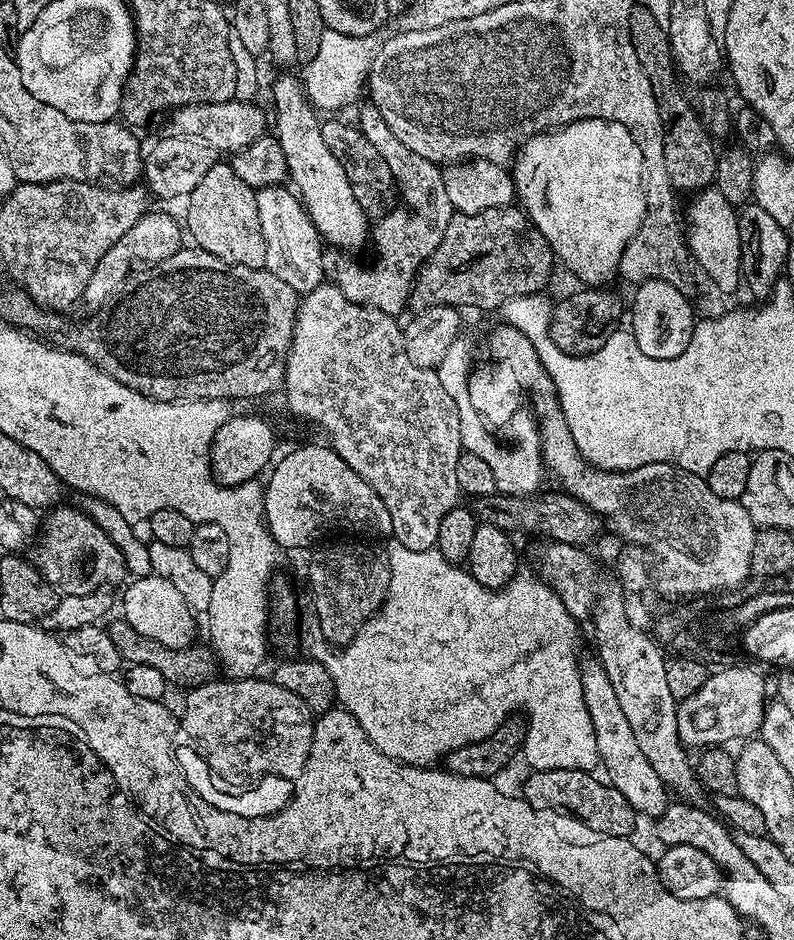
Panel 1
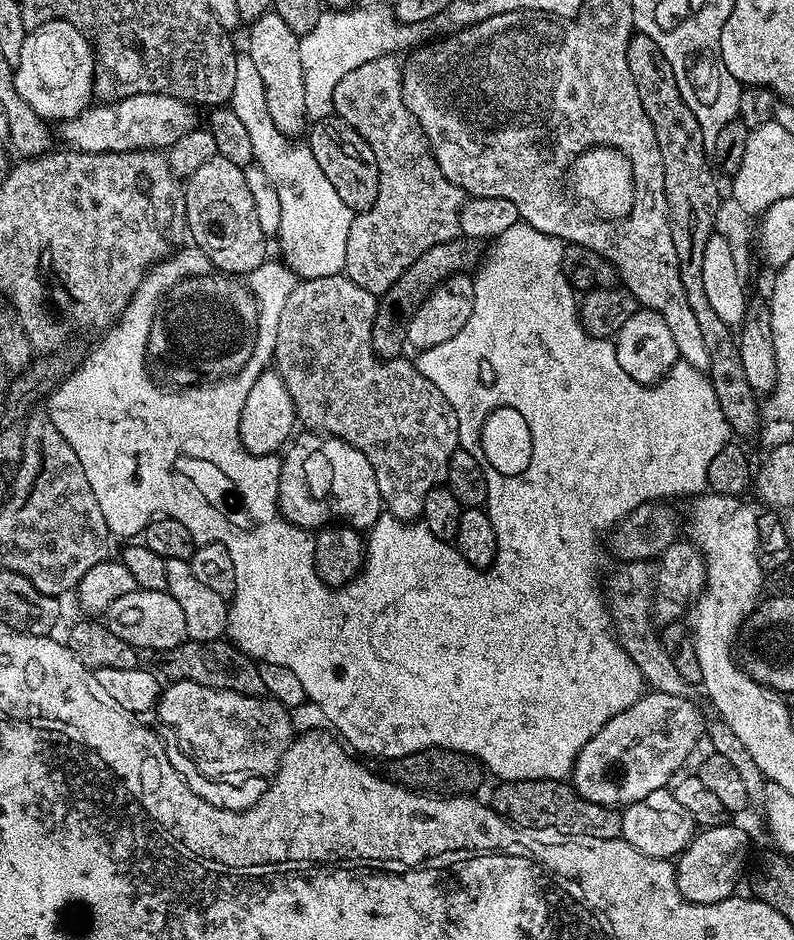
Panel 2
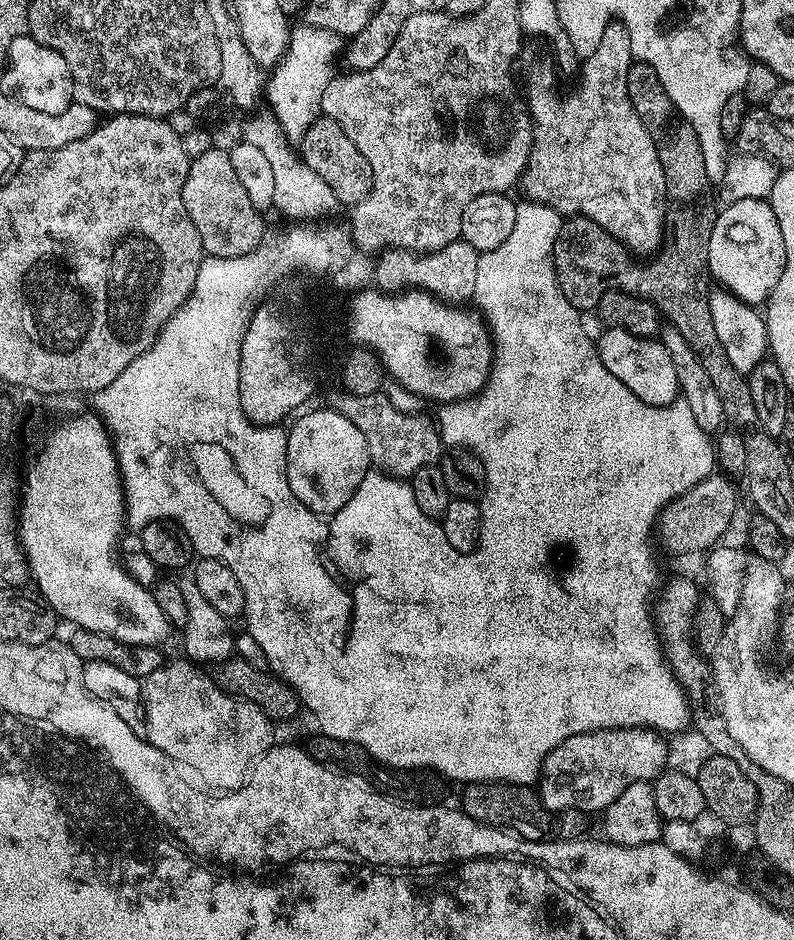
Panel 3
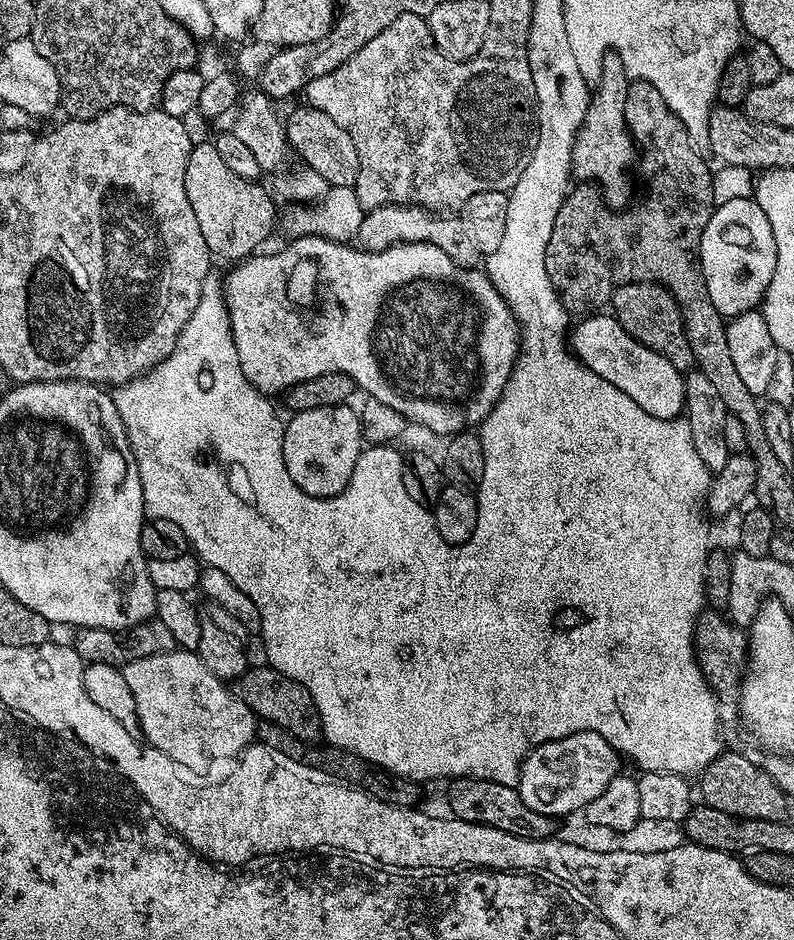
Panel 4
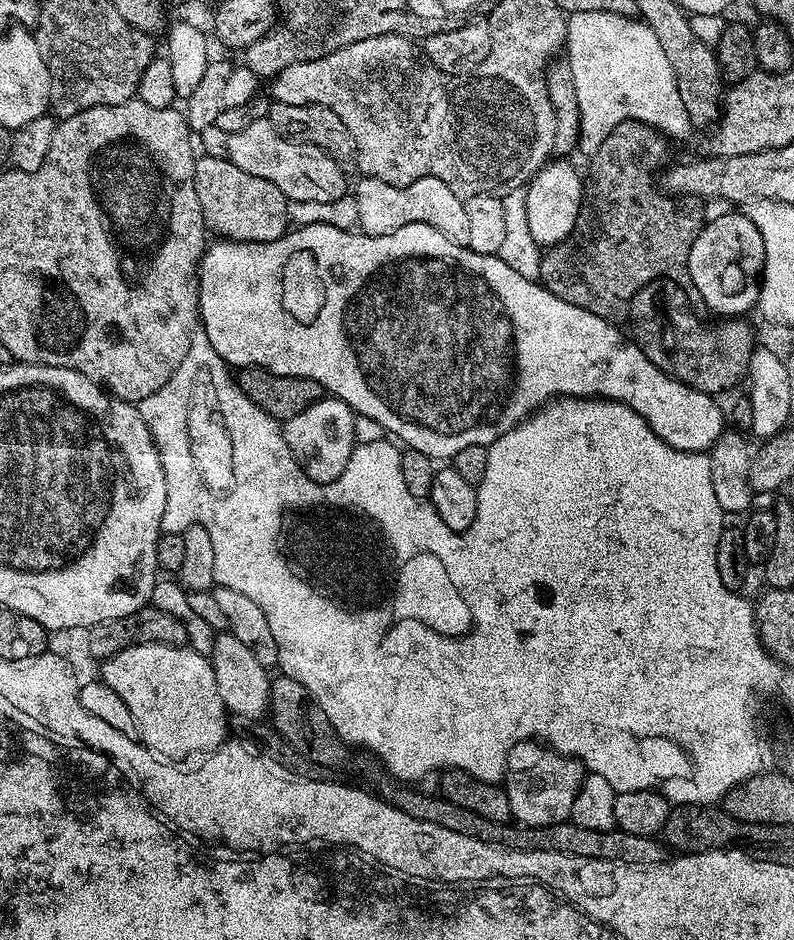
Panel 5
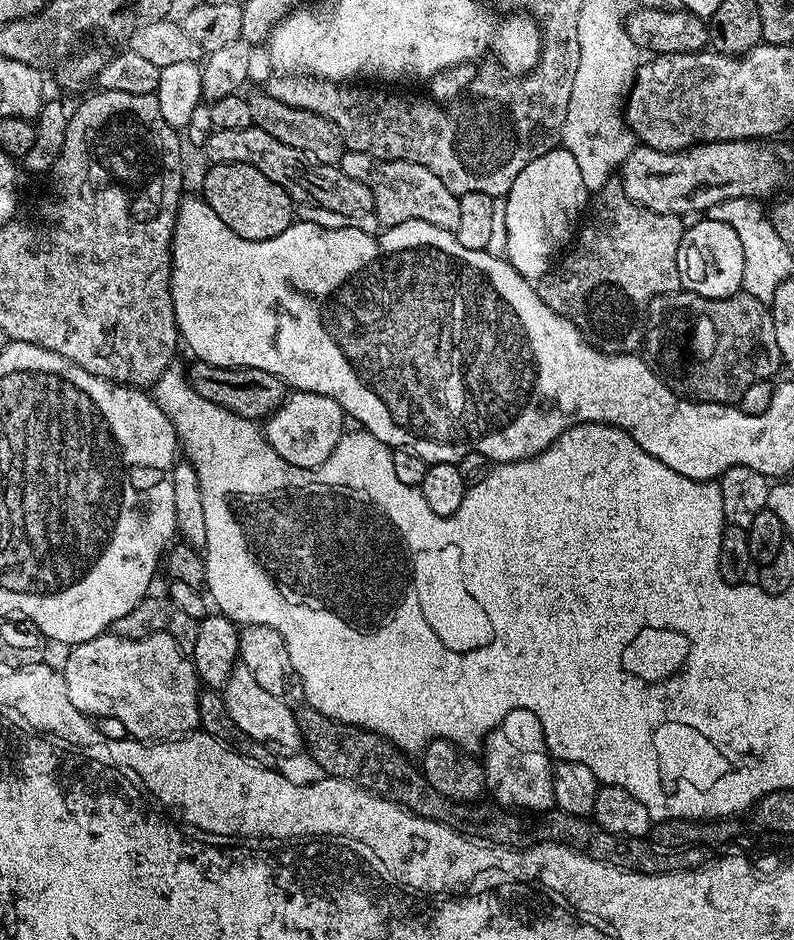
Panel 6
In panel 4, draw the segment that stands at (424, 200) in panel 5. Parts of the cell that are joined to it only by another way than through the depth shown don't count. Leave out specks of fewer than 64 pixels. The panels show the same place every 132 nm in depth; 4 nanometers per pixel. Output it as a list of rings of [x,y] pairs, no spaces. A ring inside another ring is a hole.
[[[387,204],[384,208],[373,208],[365,215],[358,237],[359,247],[369,252],[380,252],[391,244],[433,244],[438,246],[460,268],[475,268],[481,263],[482,253],[474,238],[456,214],[437,214],[435,211],[406,204]]]

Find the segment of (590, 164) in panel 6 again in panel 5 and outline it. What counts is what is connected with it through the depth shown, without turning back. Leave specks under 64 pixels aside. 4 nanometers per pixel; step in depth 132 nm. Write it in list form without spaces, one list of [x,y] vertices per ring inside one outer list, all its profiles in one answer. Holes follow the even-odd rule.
[[[573,12],[568,16],[567,52],[568,64],[552,62],[548,65],[548,93],[554,106],[554,122],[558,122],[558,127],[554,130],[557,153],[568,154],[564,152],[570,151],[580,136],[580,152],[584,158],[591,158],[598,146],[606,142],[610,130],[627,120],[649,124],[673,141],[684,140],[694,132],[694,126],[686,114],[686,106],[676,85],[674,70],[670,70],[670,62],[666,62],[666,54],[658,37],[647,24],[622,14]]]

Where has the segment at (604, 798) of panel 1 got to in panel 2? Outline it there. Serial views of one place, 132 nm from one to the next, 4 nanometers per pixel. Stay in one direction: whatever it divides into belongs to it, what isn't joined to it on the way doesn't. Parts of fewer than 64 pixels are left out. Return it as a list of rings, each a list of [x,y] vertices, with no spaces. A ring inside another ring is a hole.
[[[510,780],[497,783],[490,806],[517,828],[558,828],[570,836],[617,839],[622,830],[620,812],[598,802],[590,802],[564,780]]]

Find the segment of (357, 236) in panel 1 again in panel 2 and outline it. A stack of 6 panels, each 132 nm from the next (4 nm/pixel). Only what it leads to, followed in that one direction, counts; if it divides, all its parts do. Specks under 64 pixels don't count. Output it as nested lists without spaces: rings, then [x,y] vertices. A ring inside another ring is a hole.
[[[271,10],[259,16],[257,20],[251,21],[248,32],[248,46],[246,52],[254,60],[255,69],[259,71],[259,77],[262,78],[262,84],[266,90],[266,103],[270,110],[270,116],[274,120],[274,125],[278,126],[278,130],[289,138],[299,137],[300,132],[303,133],[306,128],[306,91],[303,82],[302,61],[299,54],[299,44],[301,37],[294,34],[294,30],[290,30],[290,26],[286,26],[286,22],[282,22],[282,18]]]

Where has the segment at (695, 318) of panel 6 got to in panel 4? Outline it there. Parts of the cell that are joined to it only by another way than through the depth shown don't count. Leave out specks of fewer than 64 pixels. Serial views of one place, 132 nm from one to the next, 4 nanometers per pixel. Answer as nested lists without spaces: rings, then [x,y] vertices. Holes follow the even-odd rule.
[[[634,282],[614,290],[610,301],[610,312],[626,330],[626,334],[642,342],[642,346],[666,358],[681,374],[687,373],[695,365],[696,359],[690,350],[684,315],[680,313],[680,303],[661,284]]]

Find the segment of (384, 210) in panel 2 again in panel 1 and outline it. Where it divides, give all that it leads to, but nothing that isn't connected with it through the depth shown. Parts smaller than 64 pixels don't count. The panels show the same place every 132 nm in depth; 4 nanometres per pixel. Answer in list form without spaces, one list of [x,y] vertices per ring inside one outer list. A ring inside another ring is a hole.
[[[371,102],[365,103],[358,121],[360,133],[386,158],[386,166],[390,166],[392,179],[404,191],[404,204],[397,206],[393,212],[385,211],[380,221],[375,221],[370,232],[370,240],[376,243],[376,264],[367,268],[356,260],[344,260],[336,268],[334,283],[342,290],[350,302],[358,302],[362,306],[370,306],[374,310],[382,310],[394,317],[409,307],[412,299],[412,285],[415,284],[421,266],[434,254],[438,242],[442,242],[442,234],[446,234],[446,226],[454,215],[450,198],[446,194],[446,182],[441,165],[422,158],[422,154],[414,154],[394,138],[394,130],[386,126],[382,114]]]

